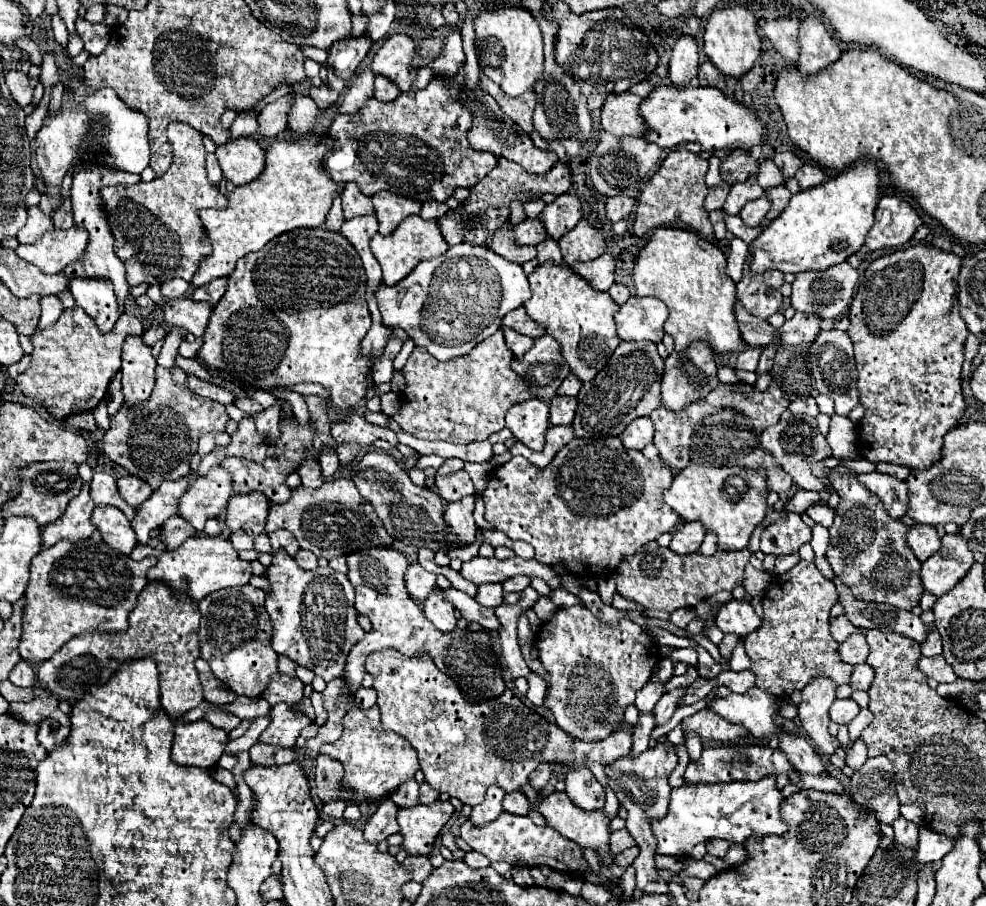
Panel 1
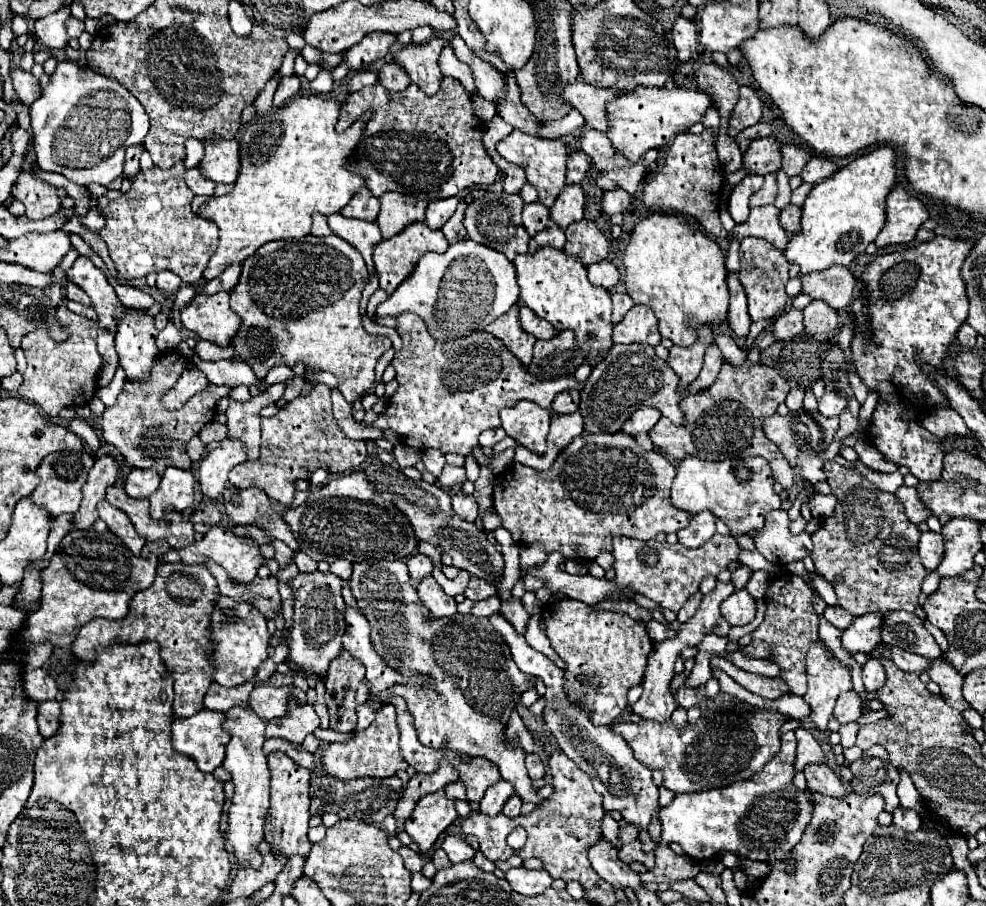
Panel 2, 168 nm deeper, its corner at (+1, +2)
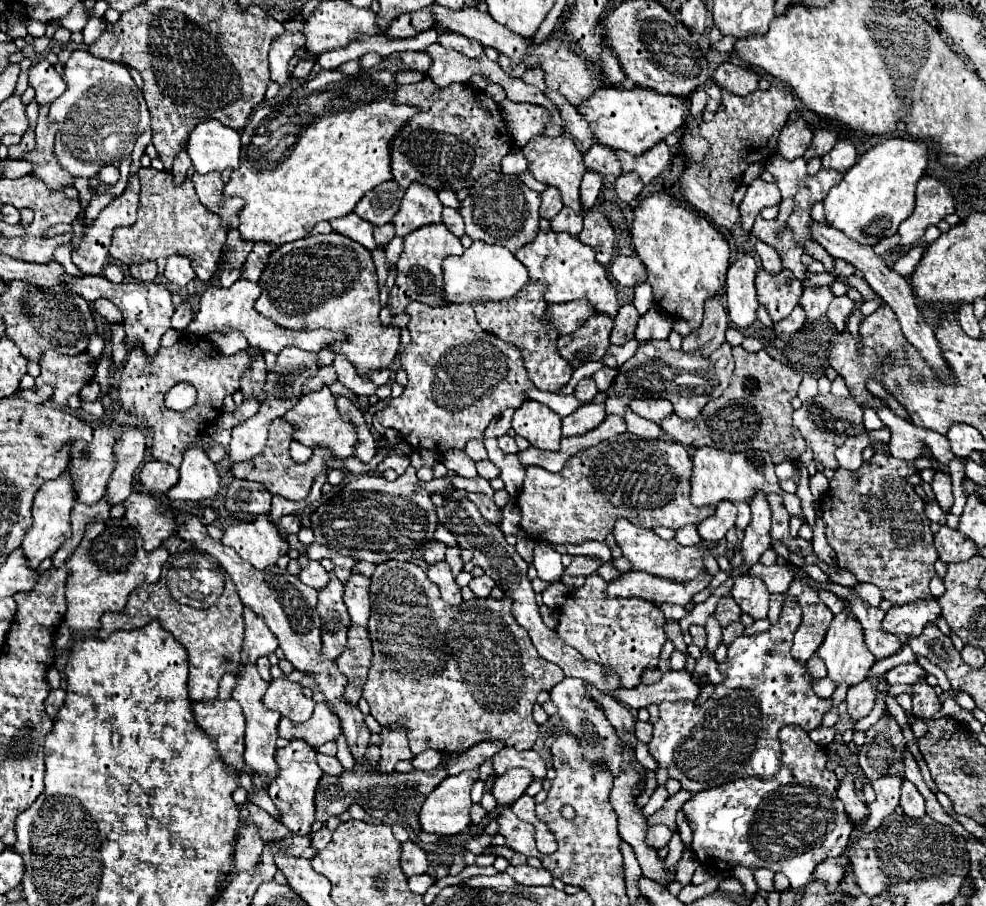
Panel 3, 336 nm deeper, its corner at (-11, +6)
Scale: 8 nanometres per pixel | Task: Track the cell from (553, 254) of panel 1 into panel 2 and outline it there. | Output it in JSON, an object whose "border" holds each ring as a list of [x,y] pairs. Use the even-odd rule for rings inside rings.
{"border":[[[548,223],[546,229],[542,229],[538,235],[534,235],[534,241],[536,241],[538,247],[550,245],[550,247],[562,251],[562,247],[564,247],[564,243],[566,243],[566,237],[564,237],[564,231],[562,231],[558,225]]]}

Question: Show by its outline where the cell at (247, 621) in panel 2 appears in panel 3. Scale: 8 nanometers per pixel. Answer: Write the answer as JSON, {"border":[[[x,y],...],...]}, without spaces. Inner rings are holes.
{"border":[[[244,607],[244,645],[242,645],[242,663],[250,659],[256,663],[258,657],[270,655],[278,649],[276,635],[268,629],[266,621],[256,615],[252,609]]]}

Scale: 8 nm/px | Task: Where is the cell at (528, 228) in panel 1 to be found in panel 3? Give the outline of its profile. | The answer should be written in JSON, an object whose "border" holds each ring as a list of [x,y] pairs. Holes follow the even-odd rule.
{"border":[[[548,187],[544,193],[542,193],[542,207],[540,207],[540,217],[546,217],[546,219],[552,219],[560,209],[562,209],[562,197],[560,197],[560,191],[556,187]]]}

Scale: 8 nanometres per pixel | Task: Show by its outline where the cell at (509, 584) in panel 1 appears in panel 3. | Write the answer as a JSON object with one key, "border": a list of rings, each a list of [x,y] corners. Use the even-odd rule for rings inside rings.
{"border":[[[574,557],[570,567],[564,569],[564,575],[590,575],[600,565],[602,565],[602,561],[596,557]]]}

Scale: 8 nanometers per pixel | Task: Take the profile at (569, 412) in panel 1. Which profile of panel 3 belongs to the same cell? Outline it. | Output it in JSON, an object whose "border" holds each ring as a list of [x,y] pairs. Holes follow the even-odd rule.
{"border":[[[586,377],[586,379],[582,379],[582,381],[576,385],[574,397],[576,397],[578,401],[582,401],[582,403],[590,403],[596,393],[598,393],[598,387],[594,385],[592,377]]]}

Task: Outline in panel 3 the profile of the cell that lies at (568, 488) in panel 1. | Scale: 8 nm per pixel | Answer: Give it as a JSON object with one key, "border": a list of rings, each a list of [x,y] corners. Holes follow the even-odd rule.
{"border":[[[632,433],[614,435],[608,441],[598,443],[596,447],[584,449],[572,455],[564,469],[558,473],[544,471],[540,467],[528,467],[524,485],[518,493],[518,505],[522,511],[520,527],[534,539],[534,541],[550,541],[550,543],[584,543],[584,541],[604,541],[606,535],[612,531],[616,519],[624,517],[636,527],[654,529],[654,527],[668,527],[680,529],[684,525],[698,525],[706,517],[714,515],[714,507],[694,507],[690,503],[690,475],[692,475],[692,461],[688,451],[676,441],[664,439],[642,439]]]}

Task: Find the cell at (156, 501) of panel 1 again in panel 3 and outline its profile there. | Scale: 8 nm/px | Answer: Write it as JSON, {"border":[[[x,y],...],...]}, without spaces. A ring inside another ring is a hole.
{"border":[[[194,445],[184,451],[178,483],[166,493],[170,501],[204,501],[212,499],[220,489],[216,465],[208,459],[204,447]]]}

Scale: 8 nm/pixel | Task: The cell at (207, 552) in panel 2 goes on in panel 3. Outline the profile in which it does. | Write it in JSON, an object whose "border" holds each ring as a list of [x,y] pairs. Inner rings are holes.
{"border":[[[258,515],[252,523],[234,523],[224,529],[222,543],[232,547],[244,561],[256,569],[274,565],[280,555],[286,555],[290,545],[274,527],[268,515]]]}

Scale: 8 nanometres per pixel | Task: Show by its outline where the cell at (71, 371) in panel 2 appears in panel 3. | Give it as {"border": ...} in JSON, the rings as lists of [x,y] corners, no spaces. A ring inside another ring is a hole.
{"border":[[[46,351],[40,361],[42,373],[36,379],[36,387],[40,385],[54,385],[54,397],[50,403],[52,407],[66,407],[66,401],[70,395],[78,395],[80,389],[86,385],[86,381],[94,375],[94,365],[90,363],[88,353],[66,357],[56,351]]]}

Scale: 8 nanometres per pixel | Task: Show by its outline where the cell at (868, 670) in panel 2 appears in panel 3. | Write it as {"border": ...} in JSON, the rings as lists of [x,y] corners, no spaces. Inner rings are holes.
{"border":[[[904,663],[904,665],[898,665],[894,669],[890,669],[886,673],[886,679],[890,685],[894,683],[906,683],[906,685],[914,685],[922,679],[926,679],[926,671],[918,665],[918,663]]]}

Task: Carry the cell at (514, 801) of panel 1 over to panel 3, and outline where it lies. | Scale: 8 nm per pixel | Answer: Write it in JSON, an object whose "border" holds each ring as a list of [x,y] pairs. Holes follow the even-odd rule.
{"border":[[[522,795],[514,805],[512,805],[512,811],[516,813],[516,817],[520,817],[522,821],[528,821],[528,823],[536,823],[536,815],[534,815],[534,799],[530,795]]]}

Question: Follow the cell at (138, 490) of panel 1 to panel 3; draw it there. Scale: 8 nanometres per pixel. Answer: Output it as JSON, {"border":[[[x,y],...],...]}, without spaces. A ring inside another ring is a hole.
{"border":[[[148,461],[140,471],[140,481],[148,491],[166,493],[178,483],[178,469],[164,461]]]}

